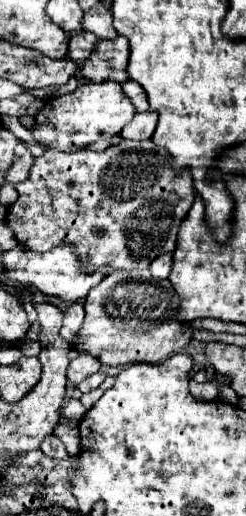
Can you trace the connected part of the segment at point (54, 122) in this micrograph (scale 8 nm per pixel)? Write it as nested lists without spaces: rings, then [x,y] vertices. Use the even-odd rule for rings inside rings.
[[[80,84],[74,92],[52,98],[34,116],[34,126],[30,128],[32,138],[48,148],[60,152],[78,152],[96,140],[108,140],[116,136],[134,118],[134,106],[124,96],[118,84]]]

